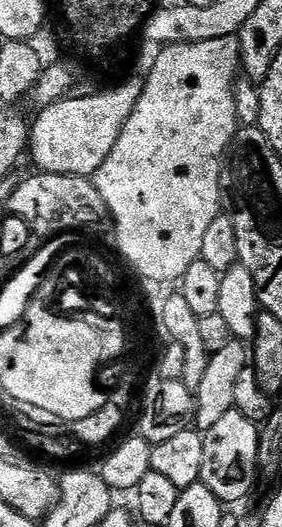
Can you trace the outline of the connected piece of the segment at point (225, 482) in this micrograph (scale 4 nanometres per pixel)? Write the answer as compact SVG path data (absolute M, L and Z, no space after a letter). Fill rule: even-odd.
M232 409L227 412L216 424L211 424L209 430L203 434L203 472L201 473L200 485L211 488L211 492L222 504L229 502L241 502L253 490L253 485L259 482L257 457L259 456L259 444L261 435L258 423L247 420L243 412Z

